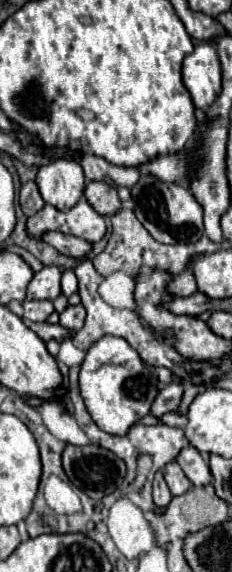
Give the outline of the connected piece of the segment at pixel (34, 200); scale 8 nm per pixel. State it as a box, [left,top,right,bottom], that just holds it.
[20,180,44,216]

